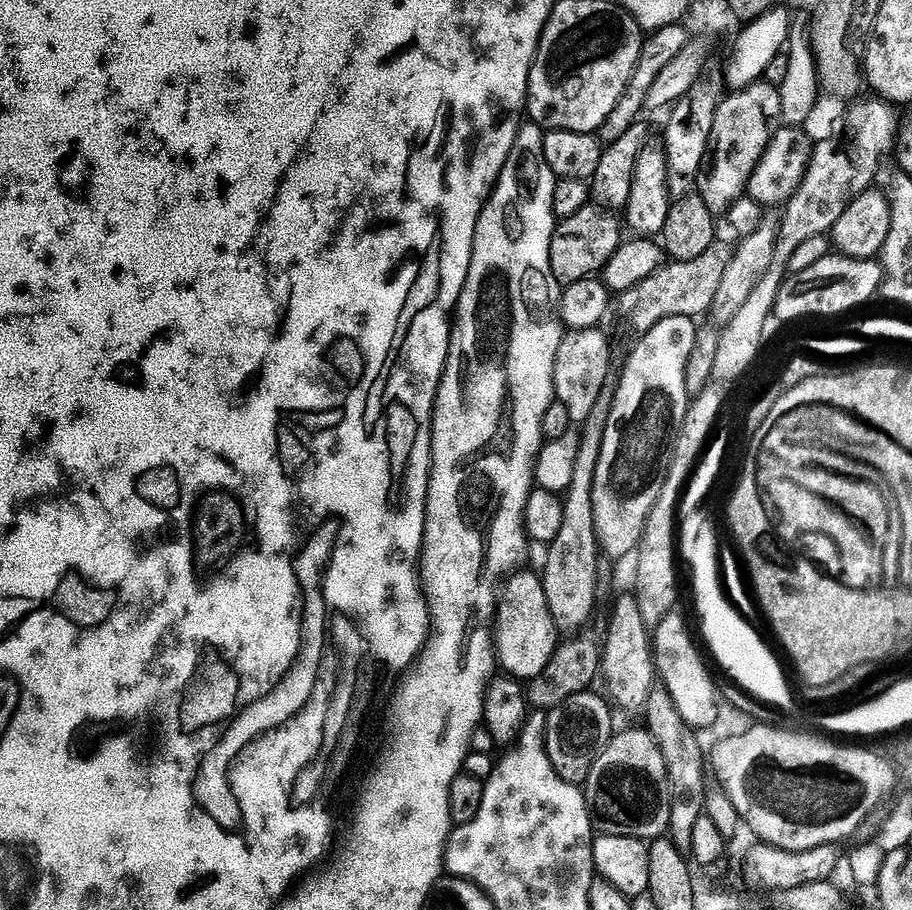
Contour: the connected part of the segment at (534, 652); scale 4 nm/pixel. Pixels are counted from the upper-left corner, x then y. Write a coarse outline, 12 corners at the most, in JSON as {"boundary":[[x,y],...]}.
{"boundary":[[511,579],[496,648],[522,680],[555,653],[543,581]]}

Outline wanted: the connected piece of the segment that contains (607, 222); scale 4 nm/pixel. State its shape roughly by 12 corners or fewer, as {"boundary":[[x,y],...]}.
{"boundary":[[587,206],[555,225],[553,281],[604,272],[622,245],[620,226]]}

